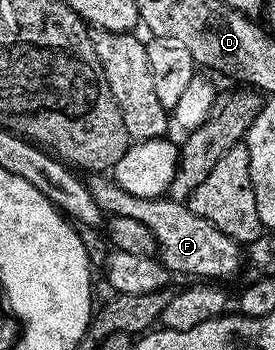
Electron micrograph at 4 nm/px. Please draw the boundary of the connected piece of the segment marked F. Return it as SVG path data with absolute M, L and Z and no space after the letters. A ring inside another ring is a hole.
M92 176L86 183L93 199L104 212L112 216L130 216L154 232L158 257L173 275L193 274L196 280L220 280L216 278L228 278L231 274L241 273L241 243L226 236L226 232L218 232L210 220L202 220L202 216L198 216L184 202L176 202L167 196L134 196L108 176Z

